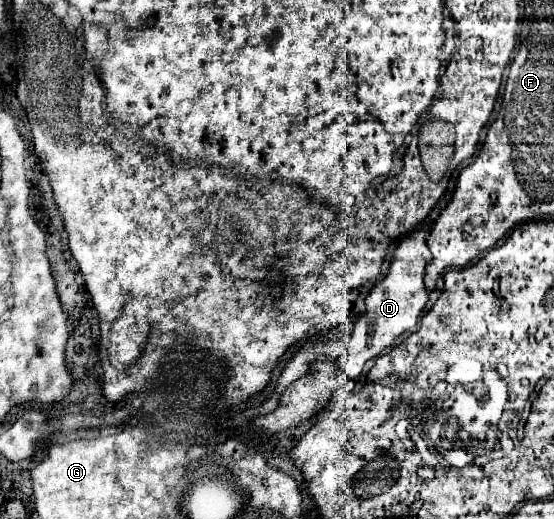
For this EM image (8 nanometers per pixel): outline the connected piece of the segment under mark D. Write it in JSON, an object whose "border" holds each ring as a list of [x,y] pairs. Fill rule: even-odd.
{"border":[[[425,223],[423,227],[419,227],[415,233],[401,237],[397,241],[395,247],[395,257],[389,265],[389,273],[387,277],[373,287],[373,291],[367,295],[365,303],[367,303],[367,313],[363,317],[359,317],[359,321],[355,323],[353,335],[347,343],[347,355],[341,361],[341,371],[349,377],[349,379],[357,379],[367,363],[367,359],[377,357],[385,347],[389,347],[393,343],[393,339],[405,331],[415,329],[425,303],[429,299],[429,291],[425,289],[423,283],[423,273],[425,267],[431,263],[431,251],[427,245],[427,235],[431,235],[433,223]],[[371,325],[375,327],[375,333],[371,339],[367,339],[367,331],[371,329]]]}

